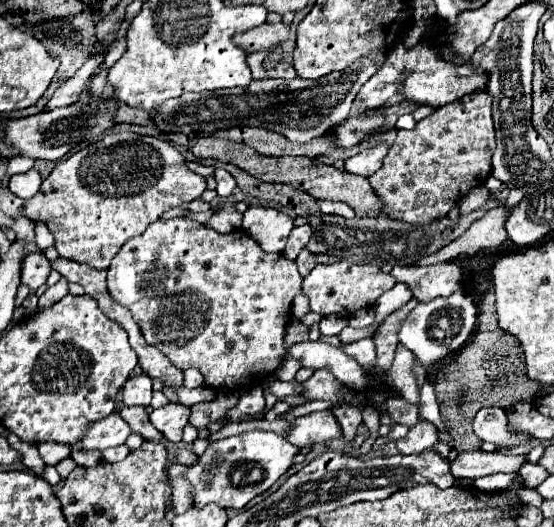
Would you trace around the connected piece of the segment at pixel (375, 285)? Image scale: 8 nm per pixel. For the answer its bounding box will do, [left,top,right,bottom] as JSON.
[302,262,396,318]

